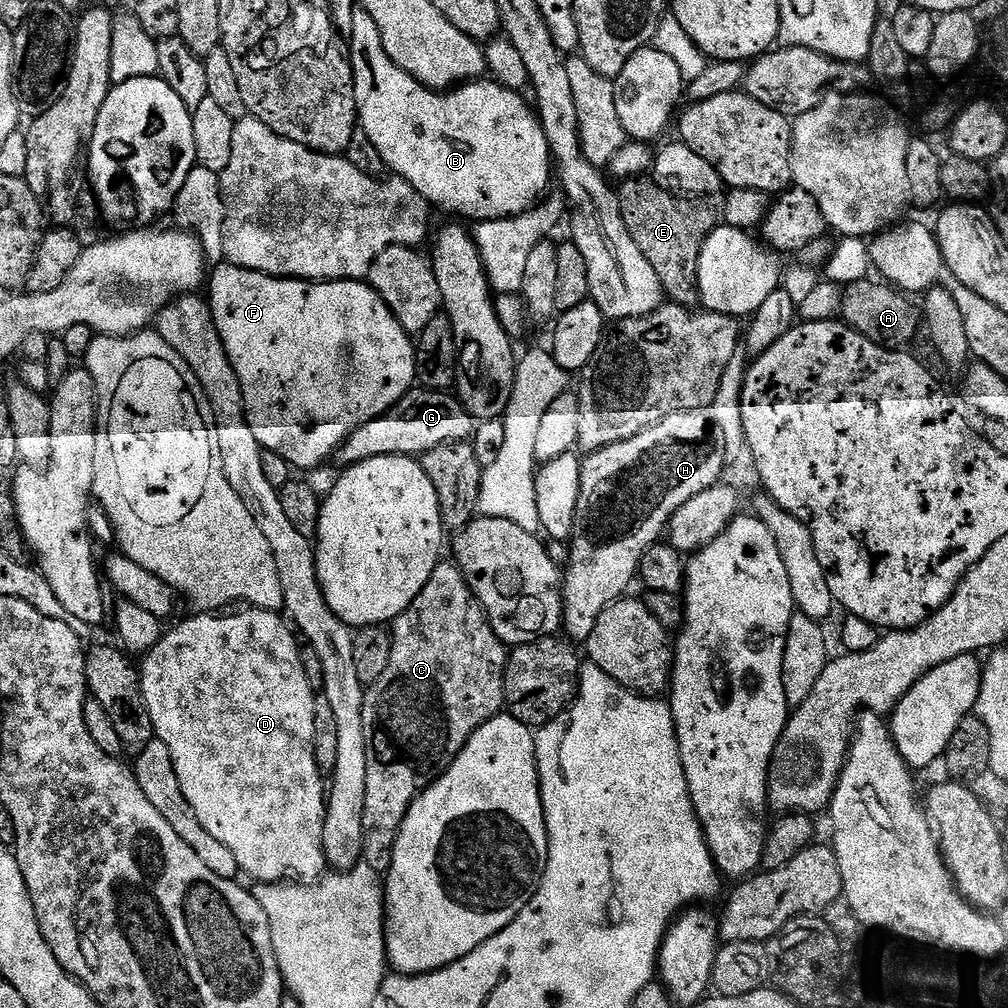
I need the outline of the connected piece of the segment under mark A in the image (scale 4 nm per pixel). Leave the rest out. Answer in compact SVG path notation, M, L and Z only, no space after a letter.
M867 278L847 285L842 292L842 319L858 334L870 338L883 348L904 350L908 343L921 331L922 316L917 305L912 305L905 293L897 290L891 283L881 282L879 279Z

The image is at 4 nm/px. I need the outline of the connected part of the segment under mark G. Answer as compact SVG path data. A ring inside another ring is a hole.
M413 390L411 392L407 392L407 394L405 394L402 399L400 399L392 409L390 409L390 411L382 413L378 418L374 418L362 426L358 426L358 430L354 430L351 434L349 434L349 436L347 436L345 440L340 443L340 448L336 451L336 455L334 457L334 464L337 464L337 469L343 470L345 468L351 468L353 464L357 464L358 462L366 462L370 458L382 458L383 456L411 456L413 458L420 458L423 457L425 452L434 450L443 444L462 444L471 441L476 432L477 425L477 421L472 418L471 414L468 413L467 409L464 408L464 405L460 403L459 399L457 399L455 395L449 394L448 392Z

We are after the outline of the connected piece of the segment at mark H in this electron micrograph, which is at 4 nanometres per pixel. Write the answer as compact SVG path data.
M703 409L690 412L675 412L666 418L662 418L657 424L652 424L646 430L642 430L634 438L623 440L622 442L614 442L614 446L606 446L597 452L589 452L583 457L580 465L580 493L578 494L576 517L574 518L574 526L572 527L572 535L570 537L570 551L568 553L566 567L562 572L562 583L564 585L562 632L569 641L588 641L590 634L594 634L594 626L597 624L602 610L606 610L606 606L610 606L615 600L621 599L621 597L627 593L624 591L631 586L632 579L634 581L637 579L640 564L644 561L644 555L665 535L668 523L672 521L672 515L682 506L686 506L686 502L690 502L690 498L702 494L702 490L710 490L715 484L721 483L723 476L720 475L724 472L724 458L726 462L730 448L726 443L725 433L723 436L723 434L712 425L712 420L708 415L709 413Z

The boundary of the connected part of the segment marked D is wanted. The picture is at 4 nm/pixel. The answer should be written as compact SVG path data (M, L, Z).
M248 606L240 611L244 612L236 612L233 616L224 616L228 614L192 614L189 620L182 621L177 628L172 628L169 632L167 629L167 631L161 635L160 641L139 661L138 671L140 674L142 698L146 702L146 710L150 714L150 722L152 723L155 739L166 742L166 747L170 749L170 758L174 758L174 770L178 774L178 782L182 786L182 794L186 794L186 802L190 802L190 810L194 810L194 814L198 814L198 822L202 822L202 826L206 826L208 833L210 833L213 838L218 838L218 842L222 842L222 846L226 846L226 850L230 850L230 854L234 854L234 858L240 867L240 872L243 873L243 875L253 876L251 878L253 881L263 882L265 884L279 884L281 882L290 884L314 884L321 876L325 875L326 872L326 861L324 859L326 780L325 777L321 776L318 766L314 762L314 714L316 713L314 710L314 698L317 693L310 686L310 682L306 682L306 670L302 670L302 658L300 657L301 645L299 643L296 644L297 637L290 627L289 621L285 619L280 612L267 612L261 608Z

